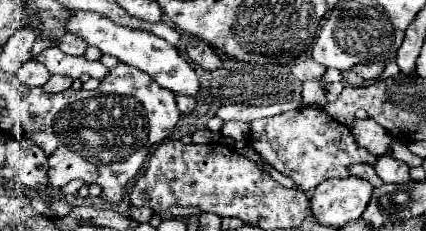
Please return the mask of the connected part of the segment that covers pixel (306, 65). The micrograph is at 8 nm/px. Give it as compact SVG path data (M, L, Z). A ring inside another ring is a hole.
M306 59L306 61L300 61L292 67L292 73L300 79L300 81L308 81L308 79L318 79L322 81L324 73L326 73L326 67L320 65L320 63L314 63L312 59Z

